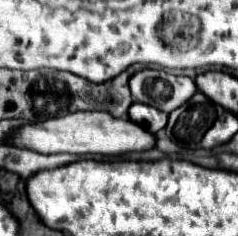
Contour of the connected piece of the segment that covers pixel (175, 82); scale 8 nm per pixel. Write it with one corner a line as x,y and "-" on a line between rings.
143,69
135,73
129,79
129,87
135,101
163,109
165,113
171,113
197,93
191,77
177,77
163,69

